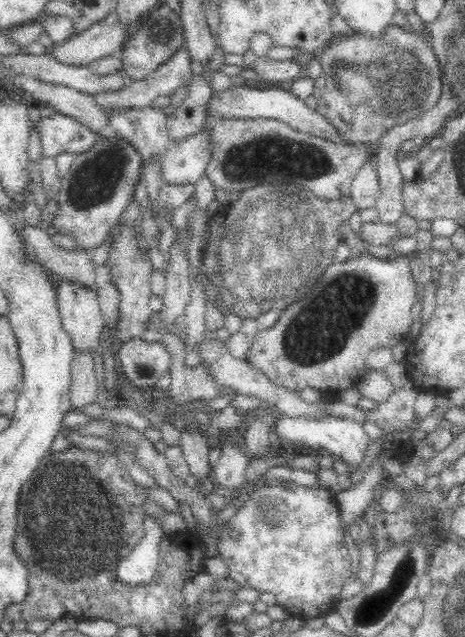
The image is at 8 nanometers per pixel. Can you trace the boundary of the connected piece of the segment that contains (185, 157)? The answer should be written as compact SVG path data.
M209 127L201 128L183 141L177 143L172 141L161 165L162 184L193 183L196 185L206 174L209 159L211 159L211 128Z

